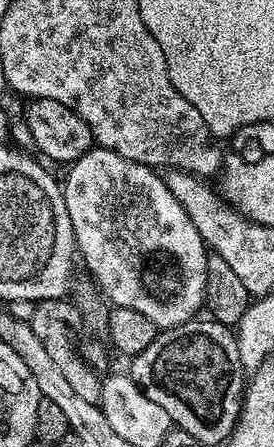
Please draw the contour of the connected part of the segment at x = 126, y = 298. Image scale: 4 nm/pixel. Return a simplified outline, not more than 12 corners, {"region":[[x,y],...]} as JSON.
{"region":[[96,145],[63,178],[113,307],[194,318],[209,255],[145,163]]}

